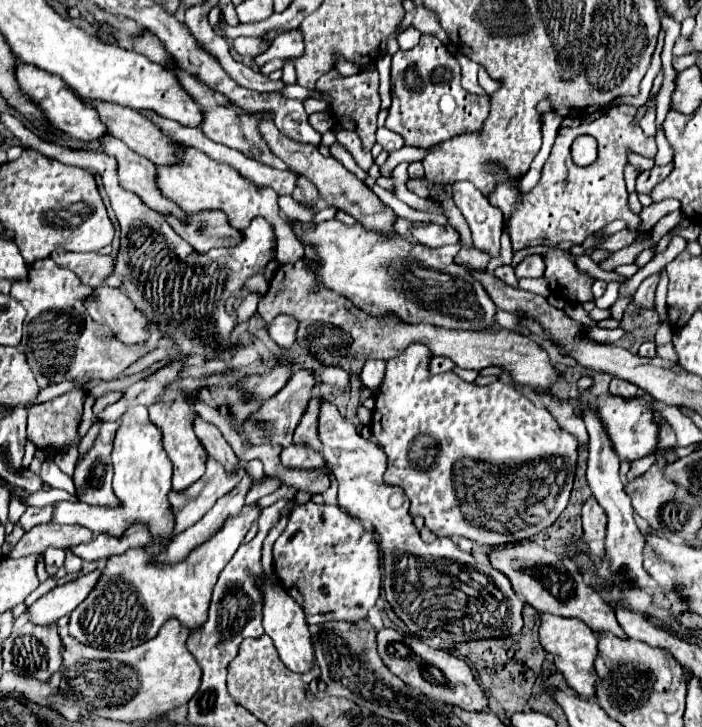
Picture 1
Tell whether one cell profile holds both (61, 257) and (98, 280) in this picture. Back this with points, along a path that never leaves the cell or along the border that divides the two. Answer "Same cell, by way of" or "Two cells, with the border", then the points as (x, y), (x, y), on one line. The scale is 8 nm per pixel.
Same cell, by way of (98, 268)

